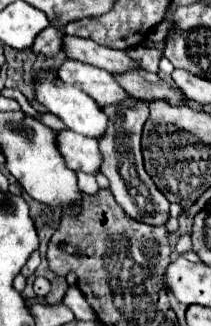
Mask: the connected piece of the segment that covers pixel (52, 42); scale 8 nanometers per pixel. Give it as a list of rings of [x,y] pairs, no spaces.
[[[46,27],[34,41],[32,51],[34,53],[42,53],[42,55],[56,55],[62,49],[62,39],[64,39],[64,31],[62,27]]]

